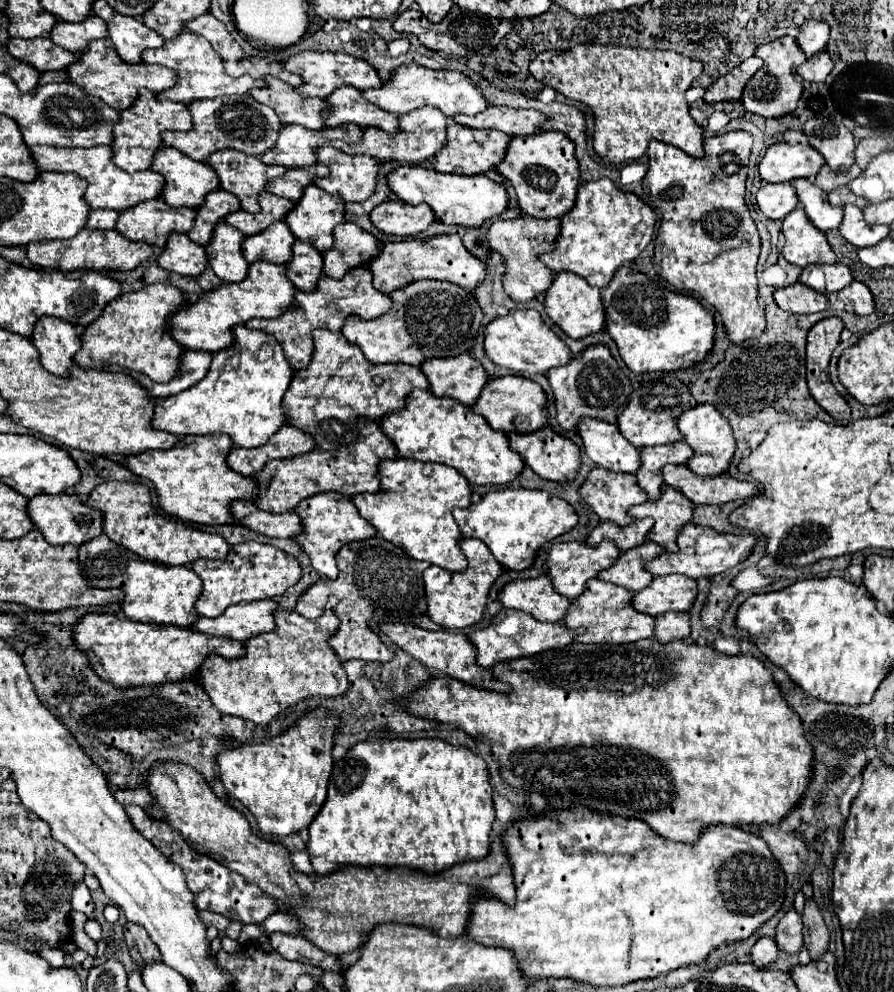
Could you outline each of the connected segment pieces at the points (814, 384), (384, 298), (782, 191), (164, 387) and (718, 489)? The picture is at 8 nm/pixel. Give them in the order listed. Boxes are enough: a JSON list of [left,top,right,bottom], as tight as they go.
[[807,316,851,422],[247,266,393,370],[757,182,797,220],[131,350,213,398],[663,464,759,506]]

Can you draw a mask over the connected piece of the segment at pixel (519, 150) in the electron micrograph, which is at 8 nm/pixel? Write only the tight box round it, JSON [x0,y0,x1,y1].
[497,132,579,218]

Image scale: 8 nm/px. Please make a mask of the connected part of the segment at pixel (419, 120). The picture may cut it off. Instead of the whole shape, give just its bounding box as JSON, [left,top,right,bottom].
[333,108,447,164]

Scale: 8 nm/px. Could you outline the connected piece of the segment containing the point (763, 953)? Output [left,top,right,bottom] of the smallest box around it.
[749,936,779,970]

